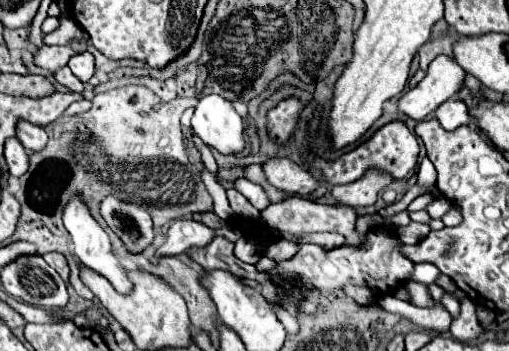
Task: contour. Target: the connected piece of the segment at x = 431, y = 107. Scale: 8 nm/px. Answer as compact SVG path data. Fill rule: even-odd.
M438 55L430 63L426 77L400 99L398 111L402 111L406 117L422 121L444 101L460 93L466 75L468 73L454 61L454 57Z

